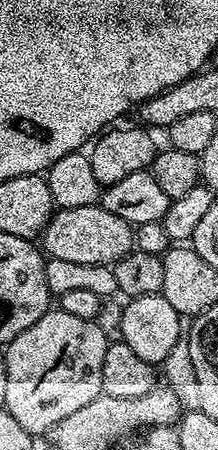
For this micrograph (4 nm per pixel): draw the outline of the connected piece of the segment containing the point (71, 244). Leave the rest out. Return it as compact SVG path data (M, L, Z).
M102 204L89 207L69 207L51 214L49 223L41 234L41 249L50 259L66 259L73 263L93 263L94 265L114 266L125 254L133 249L133 229L125 219L117 219L110 211L105 211Z

